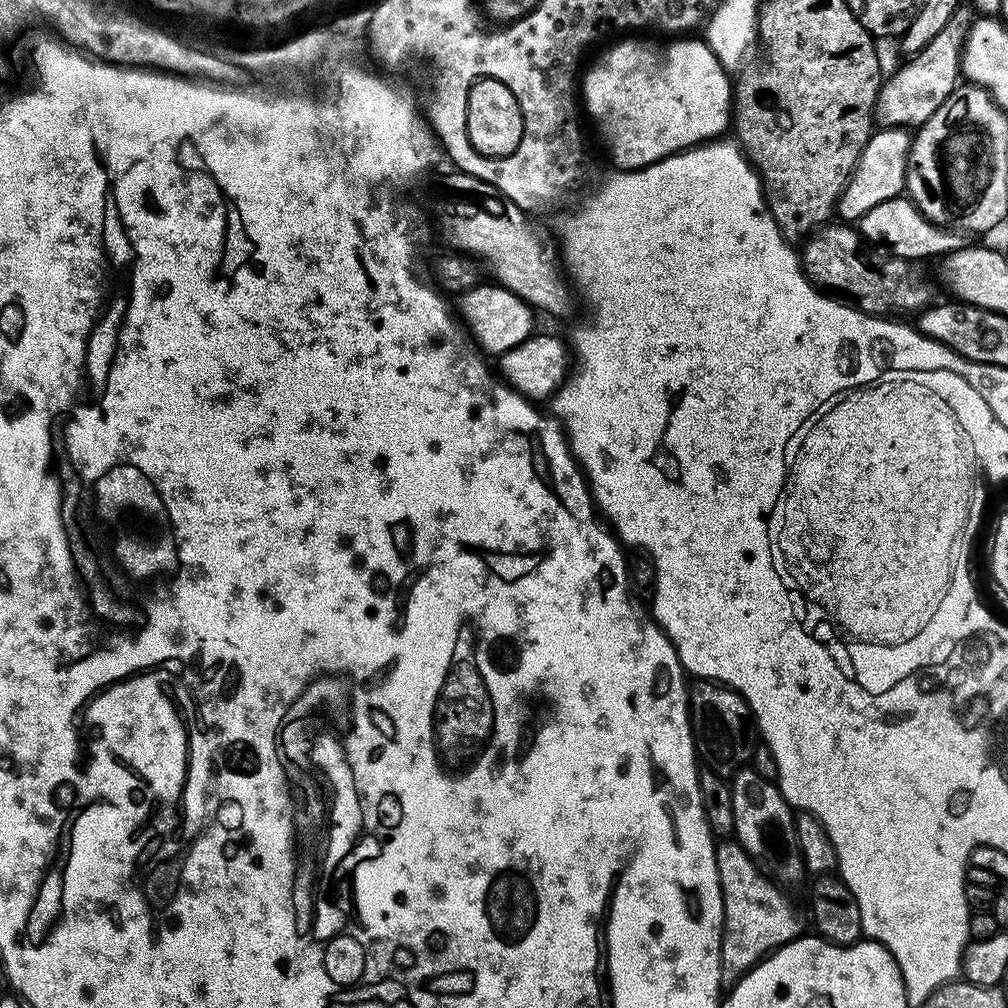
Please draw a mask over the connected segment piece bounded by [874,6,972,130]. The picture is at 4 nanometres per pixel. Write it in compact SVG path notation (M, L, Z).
M962 6L956 14L951 16L938 35L929 42L922 51L915 56L905 59L904 65L885 79L880 85L880 92L876 95L876 111L874 120L877 125L885 129L915 130L921 124L925 124L934 114L934 110L945 107L949 103L949 97L958 88L958 69L960 58L958 49L964 44L971 29L971 9Z

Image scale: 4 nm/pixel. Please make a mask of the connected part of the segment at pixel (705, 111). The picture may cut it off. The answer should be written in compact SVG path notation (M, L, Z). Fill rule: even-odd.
M620 38L617 40L620 40L617 42L616 45L613 46L613 48L608 48L605 50L604 53L601 54L600 57L597 58L596 61L593 62L592 65L589 66L588 69L585 67L582 72L582 104L584 107L584 104L586 107L588 107L588 112L590 115L592 115L592 120L594 123L596 123L596 128L598 131L601 132L602 135L604 135L604 140L606 143L608 143L608 148L610 151L612 151L612 156L614 159L617 160L618 163L620 163L619 167L624 170L639 170L642 168L647 168L648 165L656 163L657 160L667 160L669 156L674 156L677 155L687 149L694 148L697 146L703 146L709 142L715 141L717 139L716 136L719 134L720 131L723 130L724 127L727 126L729 127L730 121L733 119L734 116L734 84L733 81L730 79L728 81L728 76L729 74L726 71L726 68L720 64L718 57L715 56L715 54L711 50L711 46L709 43L705 42L703 39L700 40L672 40L669 42L668 45L663 48L662 45L660 44L647 44L646 41L644 40L624 40L628 38Z

